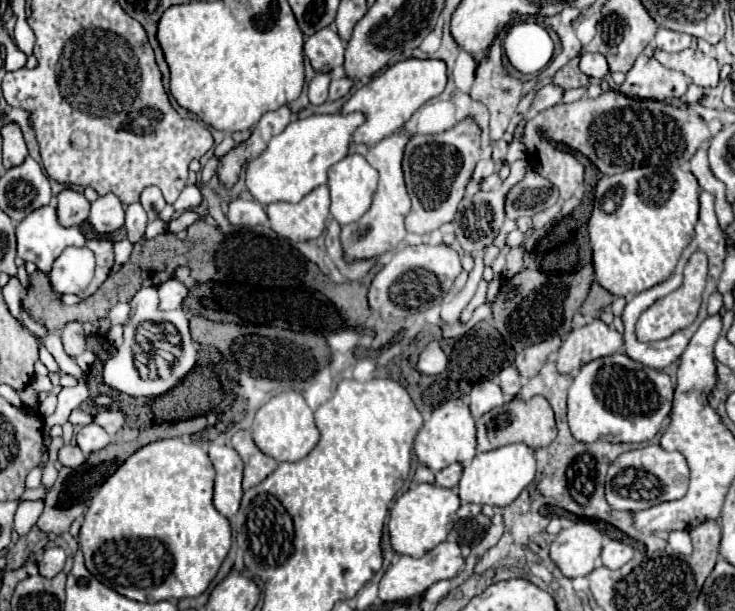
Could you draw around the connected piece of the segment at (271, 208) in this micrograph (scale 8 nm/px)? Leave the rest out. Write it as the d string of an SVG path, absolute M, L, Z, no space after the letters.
M318 186L310 194L306 194L298 204L288 202L268 204L266 214L276 234L288 240L306 242L316 240L324 232L330 214L328 208L330 192L326 186Z

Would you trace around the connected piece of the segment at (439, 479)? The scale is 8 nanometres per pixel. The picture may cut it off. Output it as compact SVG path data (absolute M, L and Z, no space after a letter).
M454 462L454 464L446 466L444 470L440 470L440 472L436 474L436 484L444 486L444 488L456 488L460 476L462 476L462 464Z

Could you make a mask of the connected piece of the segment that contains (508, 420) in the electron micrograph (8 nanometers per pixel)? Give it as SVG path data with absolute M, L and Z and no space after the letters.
M532 396L530 400L512 400L504 406L498 406L490 412L486 412L482 418L476 420L478 428L478 452L496 450L506 444L522 442L530 448L544 448L556 438L556 422L554 422L554 410L550 402L544 396Z

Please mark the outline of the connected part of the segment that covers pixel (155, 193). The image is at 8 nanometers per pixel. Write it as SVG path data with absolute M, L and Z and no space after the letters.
M150 186L150 188L146 188L146 190L142 192L140 204L144 206L146 212L148 212L148 210L158 210L158 212L160 212L160 210L166 206L164 196L162 196L162 192L160 192L156 186Z

